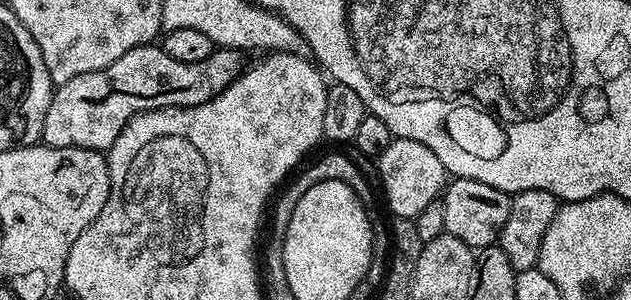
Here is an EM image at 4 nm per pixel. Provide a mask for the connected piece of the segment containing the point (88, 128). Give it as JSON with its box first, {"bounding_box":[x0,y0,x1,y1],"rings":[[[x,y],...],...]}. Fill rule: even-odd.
{"bounding_box":[42,45,241,152],"rings":[[[159,45],[129,49],[113,65],[93,73],[81,73],[81,77],[73,77],[73,81],[54,88],[43,122],[42,142],[48,147],[84,147],[106,152],[117,141],[124,125],[140,111],[196,107],[220,95],[241,70],[235,55],[238,54],[234,50],[217,49],[205,61],[186,63],[169,57]]]}

